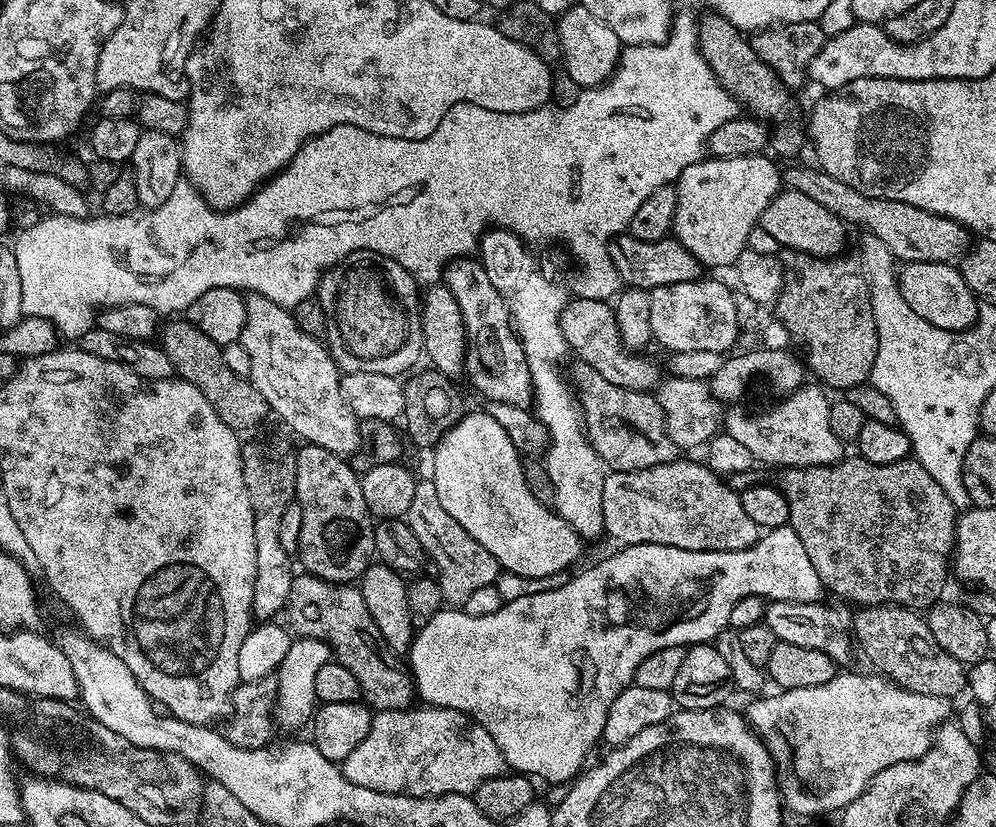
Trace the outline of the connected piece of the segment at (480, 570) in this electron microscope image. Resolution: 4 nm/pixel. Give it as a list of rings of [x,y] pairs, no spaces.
[[[417,487],[410,516],[412,529],[414,534],[418,534],[418,542],[422,542],[427,559],[436,563],[435,575],[445,601],[456,606],[463,605],[465,598],[474,594],[474,590],[495,584],[502,571],[499,562],[494,554],[490,554],[490,550],[478,546],[478,542],[474,542],[474,538],[470,538],[470,534],[466,534],[466,530],[462,530],[462,526],[458,526],[458,522],[454,522],[454,518],[450,518],[446,510],[442,510],[435,488]]]

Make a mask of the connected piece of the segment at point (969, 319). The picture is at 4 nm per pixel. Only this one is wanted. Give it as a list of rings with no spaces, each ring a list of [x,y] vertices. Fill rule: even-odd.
[[[905,263],[899,269],[898,283],[902,298],[906,298],[906,306],[910,306],[910,310],[914,310],[918,318],[926,318],[930,326],[938,326],[938,330],[962,332],[975,325],[979,316],[980,302],[970,290],[969,284],[962,278],[960,269],[955,263]]]

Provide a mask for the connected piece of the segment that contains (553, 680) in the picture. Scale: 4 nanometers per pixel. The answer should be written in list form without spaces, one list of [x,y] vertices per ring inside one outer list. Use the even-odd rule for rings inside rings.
[[[789,526],[782,528],[773,528],[771,530],[765,531],[761,535],[760,539],[756,543],[752,544],[746,550],[730,550],[729,552],[703,552],[702,550],[682,550],[678,546],[670,546],[669,544],[629,544],[627,546],[621,547],[620,552],[613,554],[609,560],[604,560],[601,564],[596,564],[593,568],[588,568],[585,572],[580,572],[577,574],[573,580],[568,580],[565,584],[560,584],[557,586],[550,586],[544,592],[539,592],[538,594],[526,594],[526,598],[518,598],[517,600],[510,600],[504,603],[501,603],[500,608],[494,614],[482,614],[481,616],[471,616],[466,614],[459,607],[456,606],[444,606],[439,612],[434,614],[432,618],[428,621],[426,626],[422,626],[412,637],[412,644],[444,644],[446,648],[450,648],[448,644],[454,644],[452,650],[454,650],[454,658],[456,658],[456,666],[458,666],[458,700],[456,704],[460,702],[460,712],[466,714],[472,719],[476,724],[482,726],[482,730],[486,730],[486,734],[490,734],[490,738],[494,738],[494,742],[498,746],[498,750],[502,750],[502,758],[504,759],[505,765],[513,773],[523,774],[529,778],[537,778],[536,776],[541,776],[544,780],[549,780],[552,784],[564,784],[567,785],[569,782],[576,779],[580,775],[582,769],[585,767],[588,755],[592,752],[592,747],[597,743],[601,743],[602,737],[604,735],[604,727],[606,726],[606,714],[610,714],[610,706],[614,703],[614,698],[618,698],[618,694],[622,694],[622,690],[626,690],[628,685],[633,683],[636,679],[636,671],[638,666],[642,666],[642,661],[645,658],[650,658],[650,654],[654,654],[654,650],[666,650],[666,646],[678,646],[679,648],[685,646],[691,646],[696,644],[707,644],[709,642],[715,641],[717,637],[721,635],[730,625],[730,610],[734,610],[734,606],[738,606],[738,602],[742,602],[742,598],[750,598],[751,596],[762,596],[765,601],[771,602],[773,600],[785,600],[786,602],[802,602],[803,604],[815,604],[821,599],[820,592],[825,591],[824,584],[819,580],[819,576],[814,567],[810,564],[810,558],[807,557],[806,549],[802,546],[802,542],[799,541],[798,534],[795,533],[794,529]]]

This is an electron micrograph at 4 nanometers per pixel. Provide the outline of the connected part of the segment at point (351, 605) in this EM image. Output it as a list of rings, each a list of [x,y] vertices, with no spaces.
[[[307,574],[293,575],[290,586],[290,598],[286,605],[286,624],[297,637],[308,637],[327,641],[331,648],[331,655],[334,660],[350,670],[358,680],[360,695],[363,703],[376,712],[389,712],[390,710],[402,710],[413,707],[414,701],[408,697],[408,688],[404,678],[396,672],[388,670],[376,656],[372,644],[385,644],[376,628],[374,618],[370,618],[370,610],[366,610],[366,602],[362,598],[359,587],[355,583],[331,584],[317,576]]]

